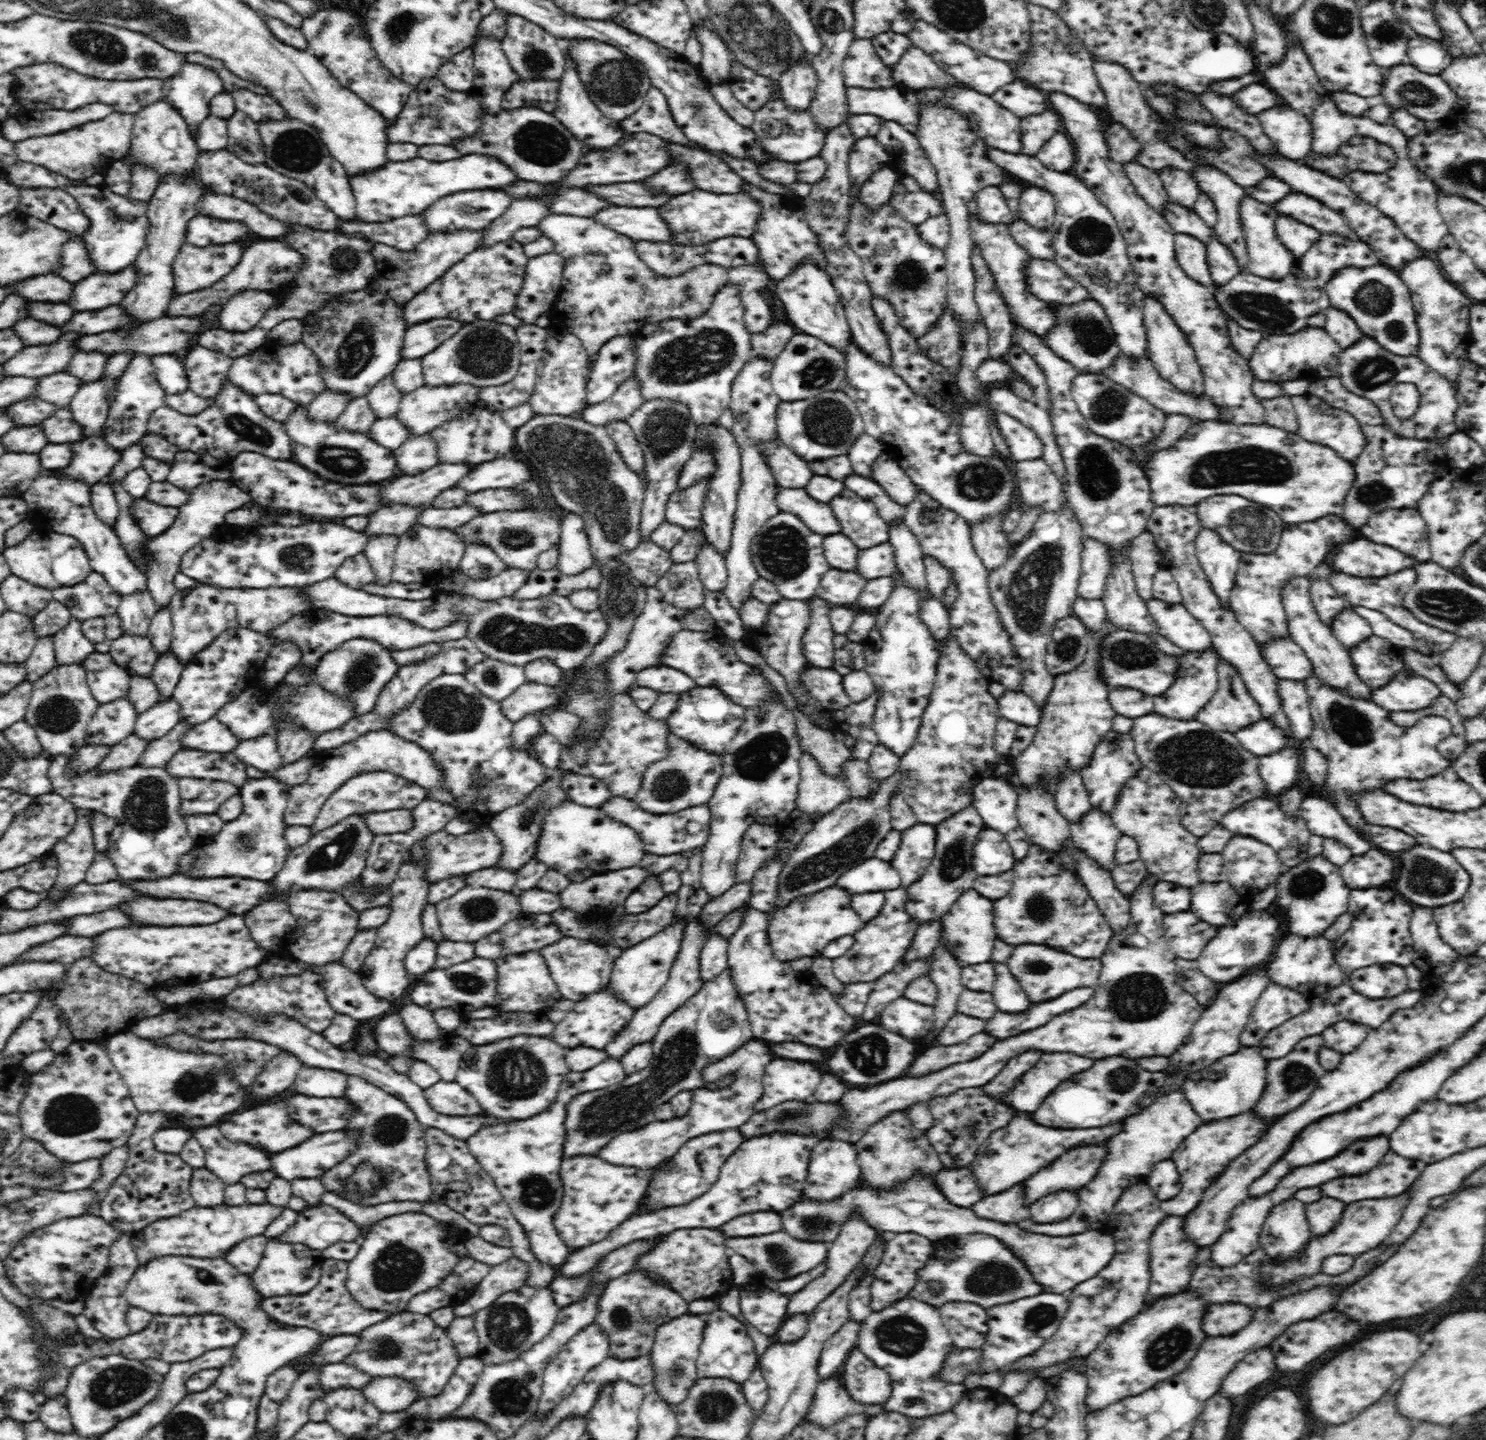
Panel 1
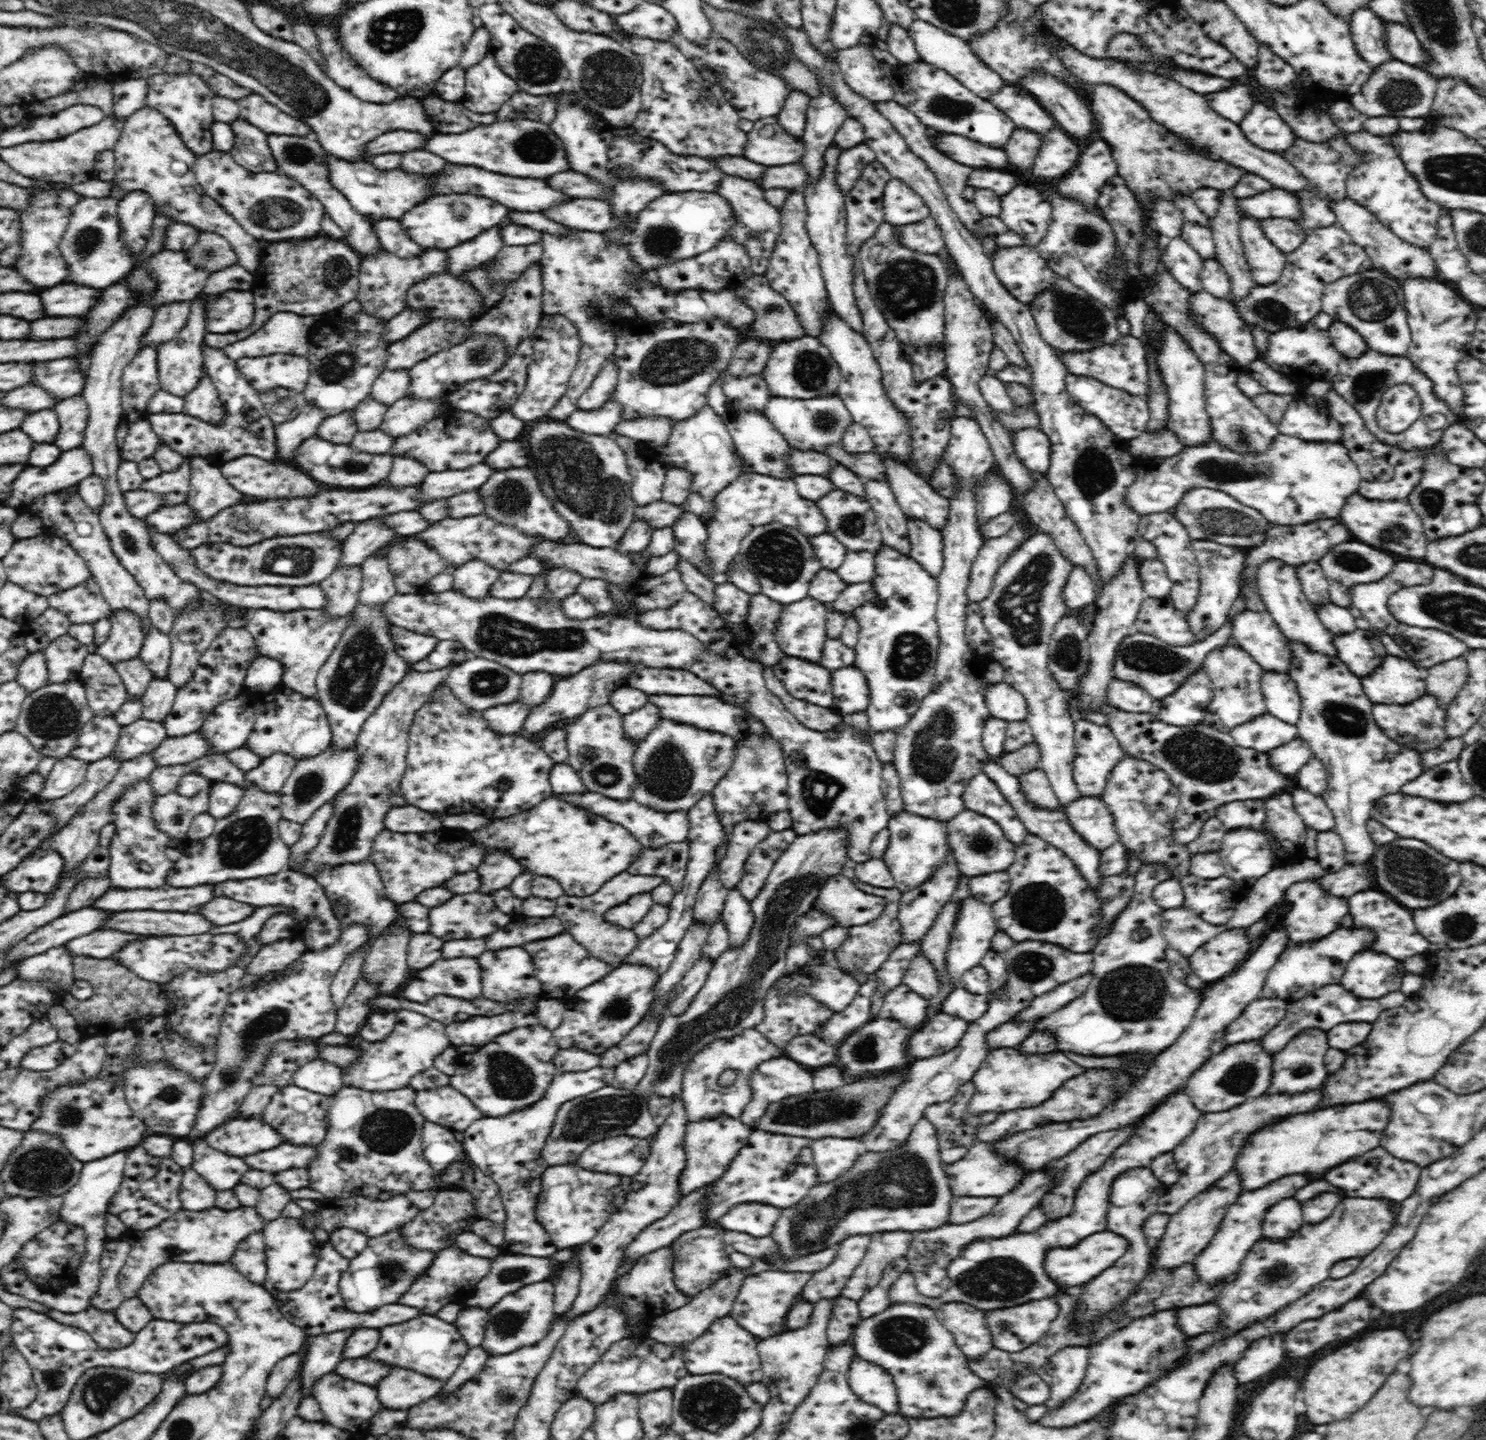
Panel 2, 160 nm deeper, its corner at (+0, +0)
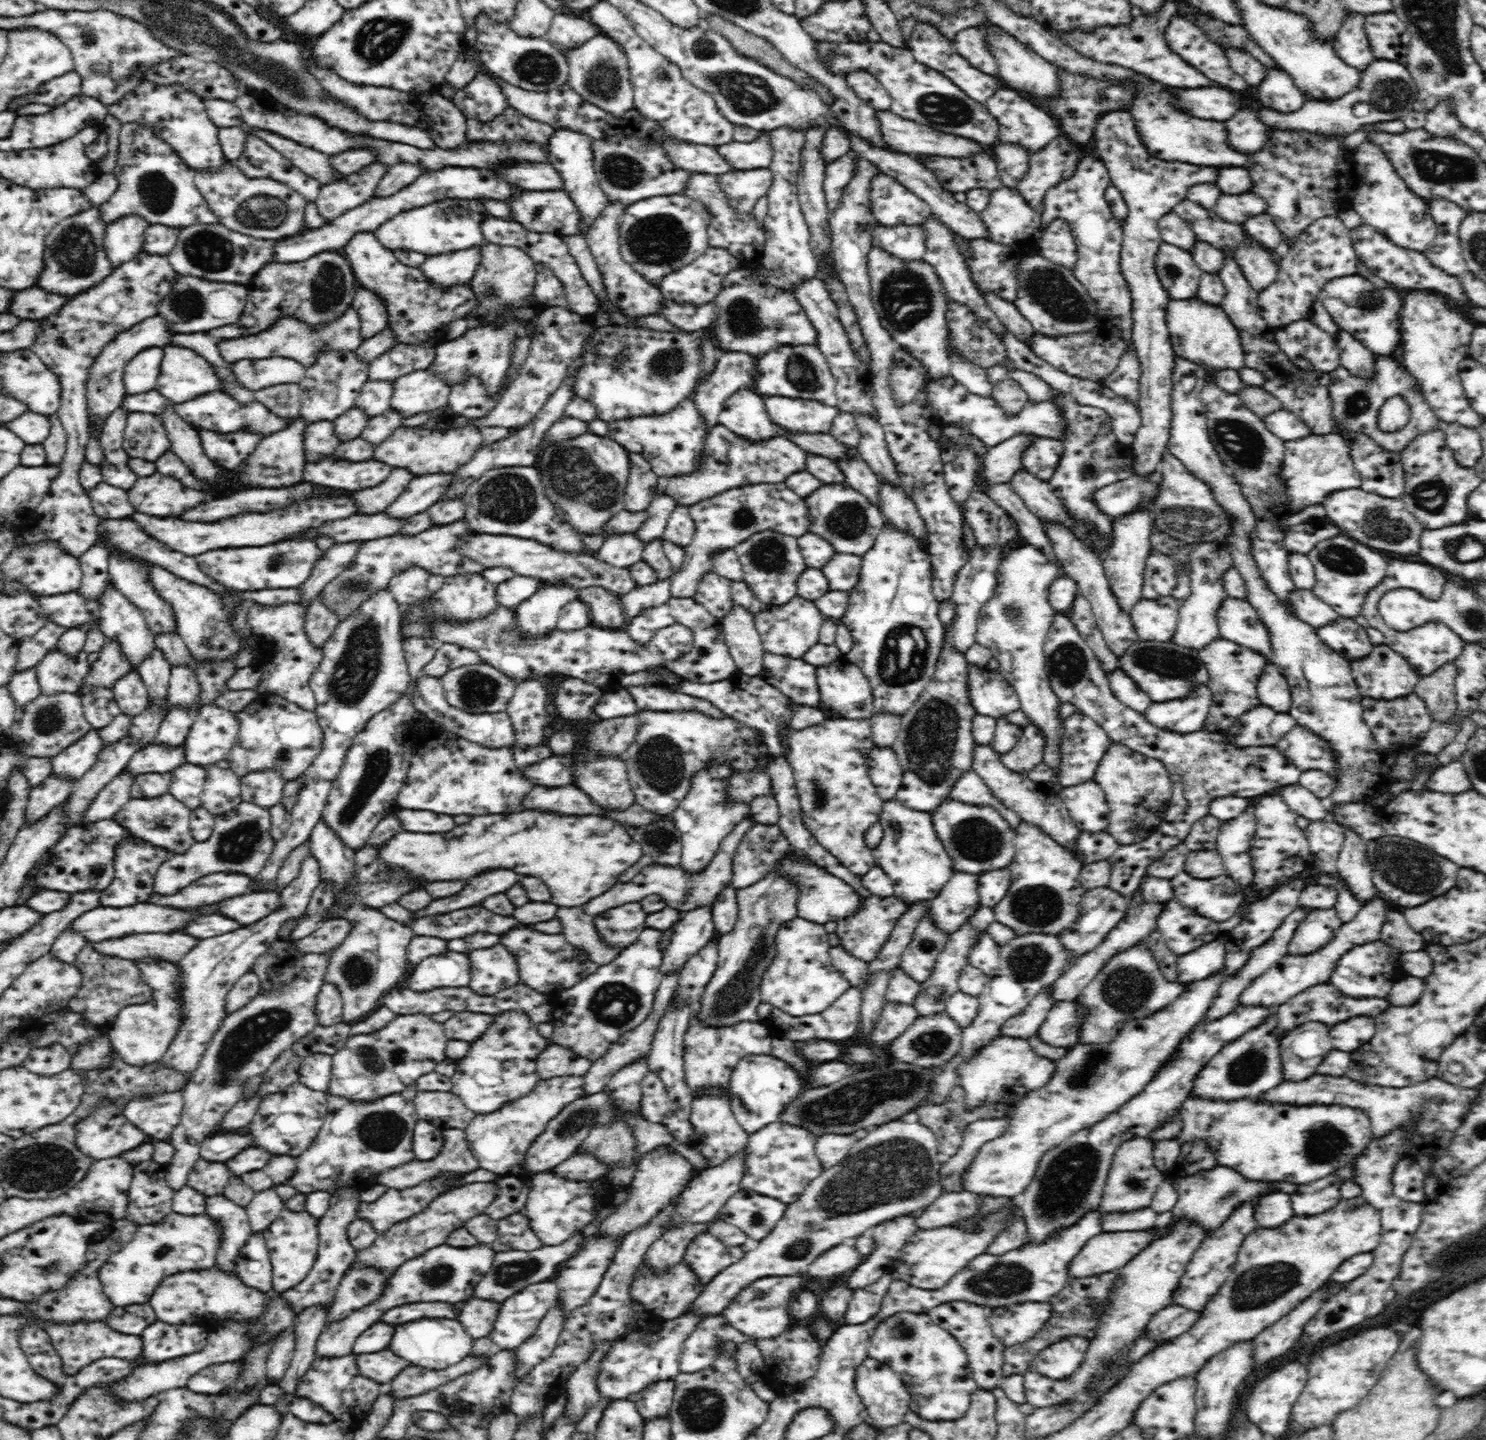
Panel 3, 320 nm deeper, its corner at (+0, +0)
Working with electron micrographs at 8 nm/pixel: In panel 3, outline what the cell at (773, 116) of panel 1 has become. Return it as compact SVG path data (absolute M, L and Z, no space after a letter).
M760 131L760 136L750 142L730 141L715 146L716 152L733 170L754 170L768 168L772 162L773 150L767 131Z

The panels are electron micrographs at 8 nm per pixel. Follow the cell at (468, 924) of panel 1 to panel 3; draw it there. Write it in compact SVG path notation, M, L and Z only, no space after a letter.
M474 906L444 916L420 918L409 927L415 936L436 936L442 940L454 940L454 938L466 938L474 932L504 934L516 924L518 922L514 916L500 916L482 906Z

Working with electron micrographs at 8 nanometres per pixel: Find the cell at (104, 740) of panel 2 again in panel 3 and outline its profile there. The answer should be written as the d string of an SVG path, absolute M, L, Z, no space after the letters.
M91 730L80 741L68 746L62 753L52 757L52 774L61 779L78 781L98 762L104 743L98 735L100 730Z

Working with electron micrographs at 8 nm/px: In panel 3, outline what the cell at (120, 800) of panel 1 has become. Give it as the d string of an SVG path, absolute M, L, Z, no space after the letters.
M131 835L128 836L126 842L120 842L114 852L114 882L104 892L100 892L100 906L132 906L136 902L146 902L150 898L148 894L152 894L154 874L156 874L158 866L164 860L167 861L172 856L172 852Z

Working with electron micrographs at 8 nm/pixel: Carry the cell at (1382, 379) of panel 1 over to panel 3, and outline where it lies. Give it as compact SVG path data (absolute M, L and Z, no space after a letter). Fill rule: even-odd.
M1376 355L1374 374L1370 378L1360 378L1343 366L1338 366L1332 372L1329 372L1329 377L1331 378L1329 390L1333 408L1332 418L1335 424L1341 424L1347 430L1369 436L1376 441L1376 444L1390 452L1399 453L1420 433L1426 433L1430 429L1438 429L1444 425L1442 420L1435 415L1430 405L1426 403L1416 378L1407 371L1404 365L1398 364L1390 355ZM1393 397L1402 397L1408 403L1411 420L1394 432L1380 431L1378 421L1376 421L1378 410Z

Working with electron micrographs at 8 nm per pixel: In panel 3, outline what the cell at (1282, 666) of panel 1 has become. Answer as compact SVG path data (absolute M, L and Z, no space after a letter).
M1226 597L1216 611L1216 620L1222 639L1236 642L1271 660L1271 638L1252 605L1242 599Z

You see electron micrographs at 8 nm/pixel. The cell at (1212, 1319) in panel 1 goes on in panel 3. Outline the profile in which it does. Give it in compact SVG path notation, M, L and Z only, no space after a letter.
M1169 1304L1166 1308L1158 1310L1147 1324L1147 1336L1151 1336L1152 1340L1157 1342L1167 1342L1188 1332L1197 1318L1201 1315L1195 1310L1188 1310L1183 1306Z

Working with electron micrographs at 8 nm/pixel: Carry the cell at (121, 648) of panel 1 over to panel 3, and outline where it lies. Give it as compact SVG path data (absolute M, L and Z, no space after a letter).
M136 669L117 680L112 689L119 711L126 716L138 716L148 706L148 691Z

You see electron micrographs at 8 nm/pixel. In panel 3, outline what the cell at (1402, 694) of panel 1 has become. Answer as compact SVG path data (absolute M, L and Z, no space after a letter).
M1386 643L1372 645L1368 656L1349 661L1352 676L1355 678L1360 694L1380 700L1394 700L1413 692L1421 676L1410 666L1410 663Z

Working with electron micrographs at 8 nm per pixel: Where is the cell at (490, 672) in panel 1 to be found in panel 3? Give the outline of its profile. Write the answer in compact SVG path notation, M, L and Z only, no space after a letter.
M482 662L474 666L462 666L440 677L447 703L470 714L495 713L507 709L515 693L516 681L492 665Z

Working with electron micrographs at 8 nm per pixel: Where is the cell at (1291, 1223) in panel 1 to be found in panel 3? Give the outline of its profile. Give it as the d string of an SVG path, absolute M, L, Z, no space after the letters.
M1282 1192L1262 1196L1254 1206L1254 1216L1256 1216L1258 1224L1264 1228L1282 1226L1288 1218L1294 1216L1290 1196L1282 1194Z

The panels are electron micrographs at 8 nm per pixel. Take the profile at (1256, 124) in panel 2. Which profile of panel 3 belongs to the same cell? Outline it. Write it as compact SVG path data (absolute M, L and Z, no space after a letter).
M1242 108L1232 120L1224 124L1228 126L1228 144L1232 150L1238 150L1242 154L1258 152L1267 141L1268 133L1274 130L1260 122L1254 109Z

